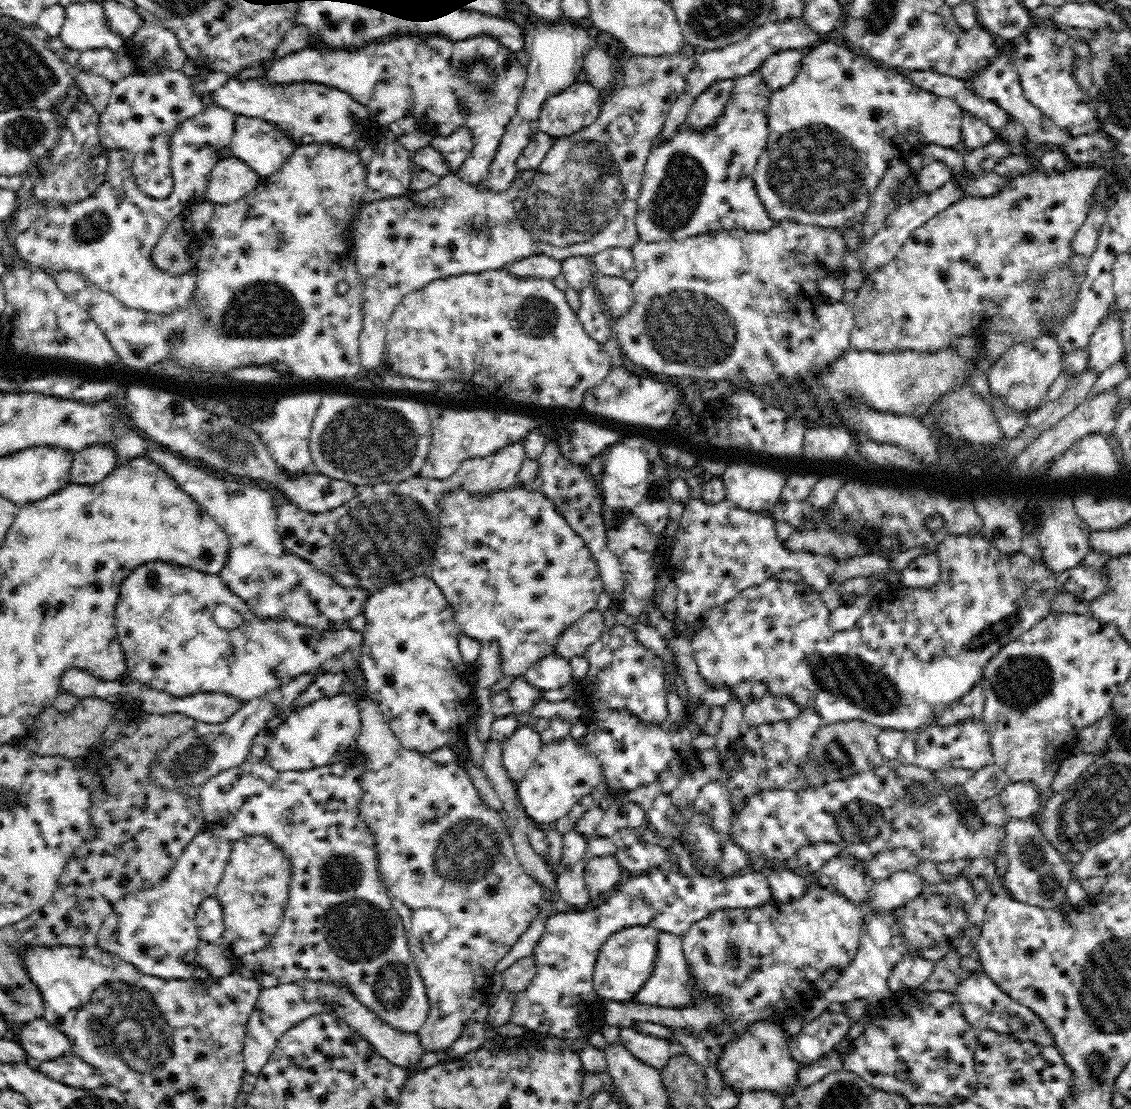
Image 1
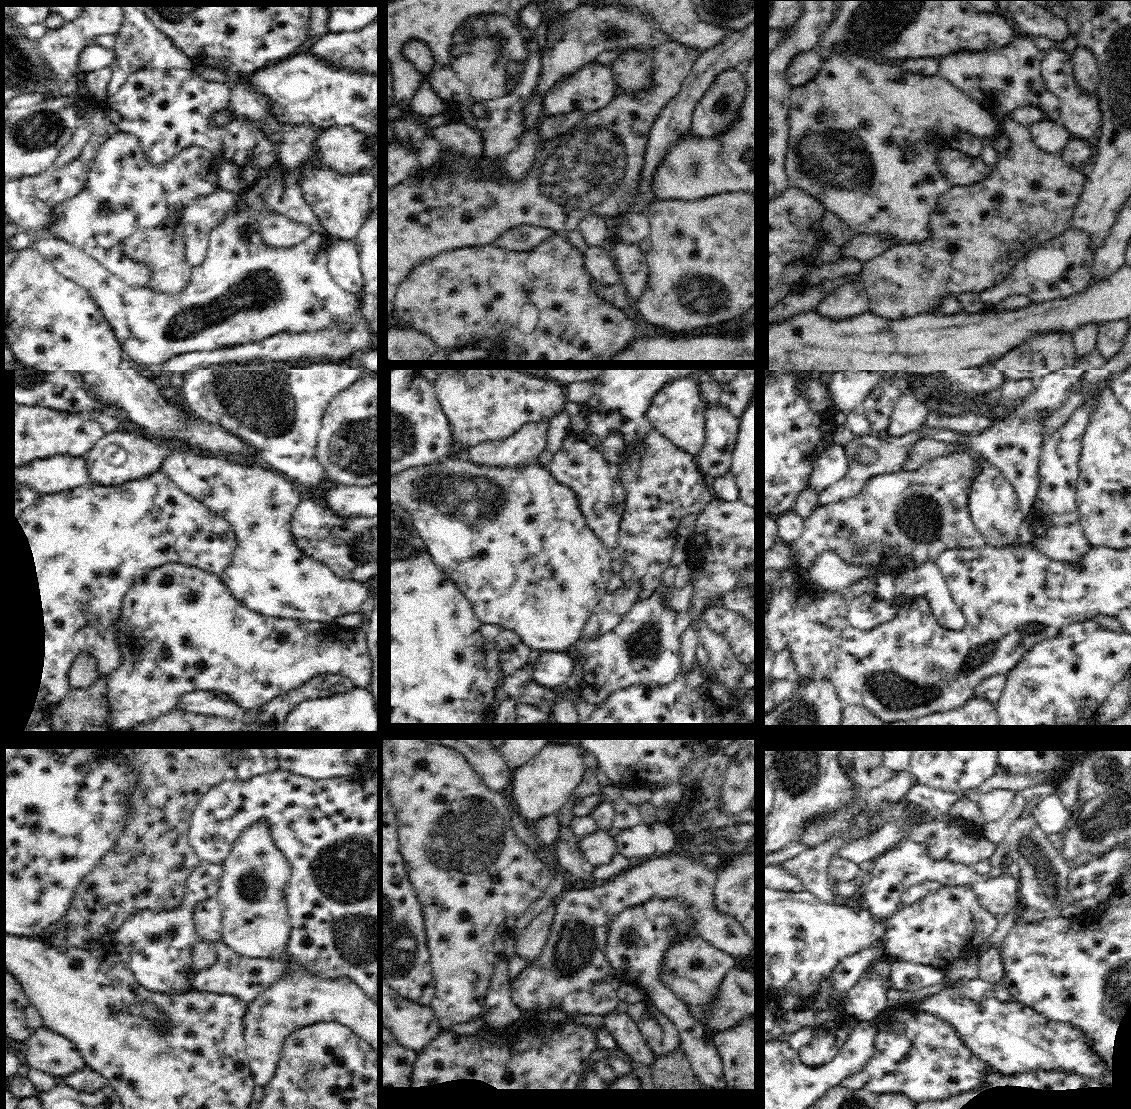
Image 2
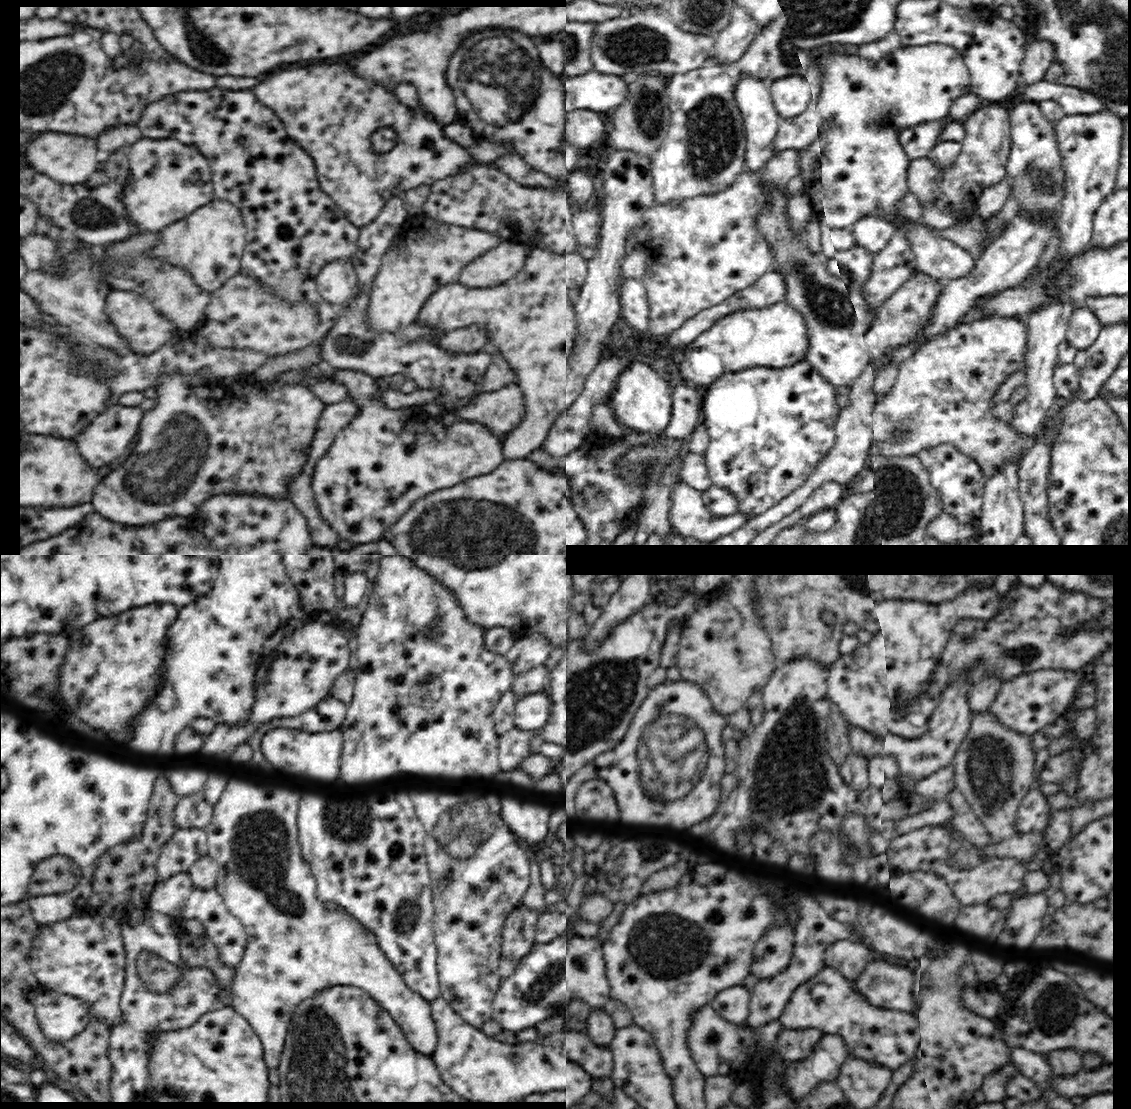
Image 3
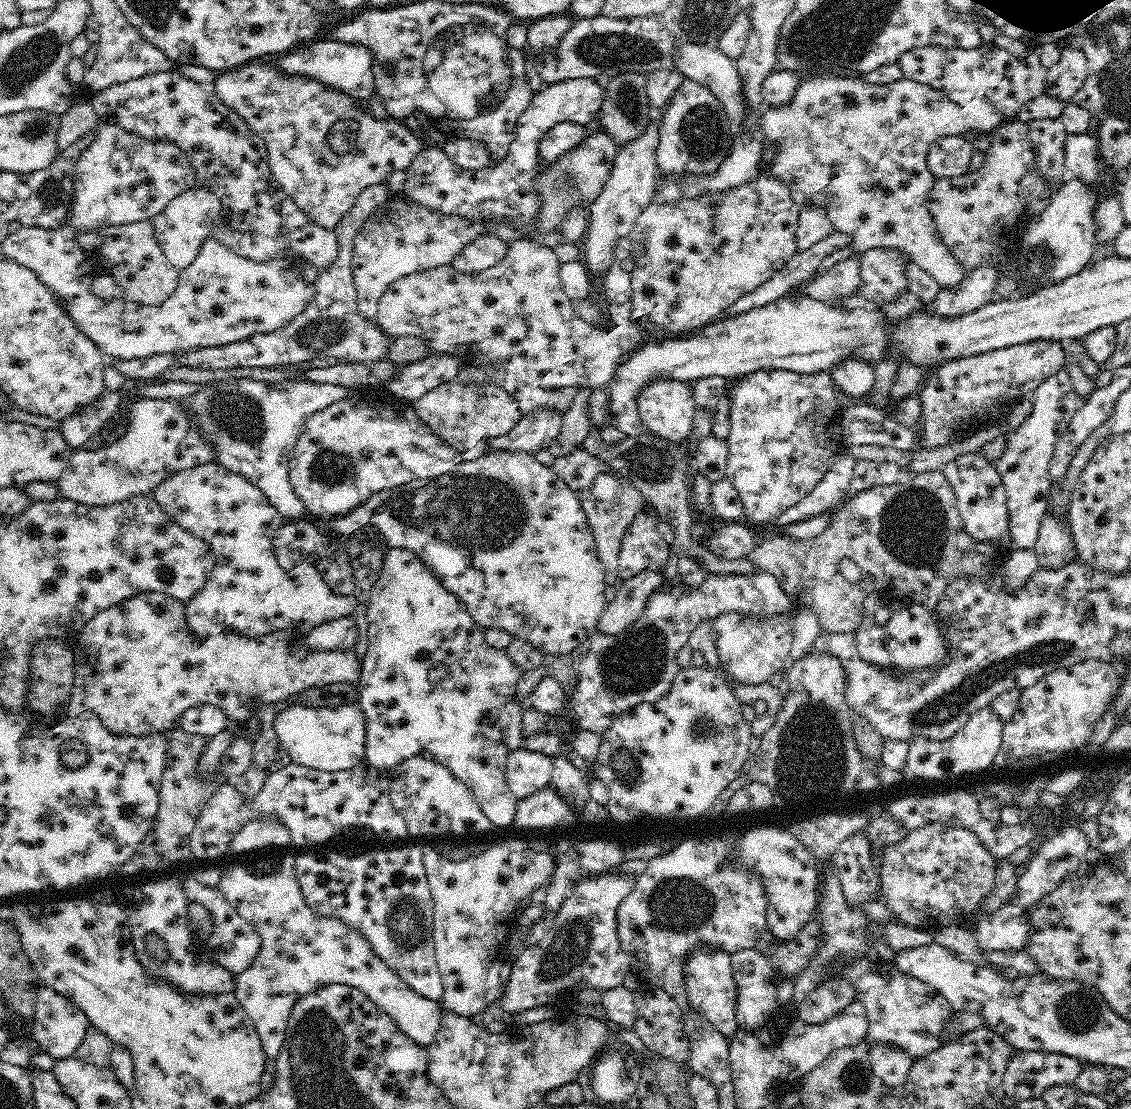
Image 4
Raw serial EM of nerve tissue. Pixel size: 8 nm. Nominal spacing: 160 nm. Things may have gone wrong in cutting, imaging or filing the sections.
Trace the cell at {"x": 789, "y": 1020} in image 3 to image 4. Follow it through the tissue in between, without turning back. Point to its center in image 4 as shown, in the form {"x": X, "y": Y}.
{"x": 901, "y": 1011}

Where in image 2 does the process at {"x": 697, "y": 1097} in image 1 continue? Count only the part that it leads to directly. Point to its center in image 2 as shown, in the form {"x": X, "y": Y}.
{"x": 672, "y": 1075}

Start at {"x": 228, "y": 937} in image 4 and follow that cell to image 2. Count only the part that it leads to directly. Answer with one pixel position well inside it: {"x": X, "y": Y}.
{"x": 350, "y": 919}

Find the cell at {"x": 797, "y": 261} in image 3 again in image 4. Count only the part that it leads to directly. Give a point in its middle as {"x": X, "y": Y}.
{"x": 856, "y": 378}

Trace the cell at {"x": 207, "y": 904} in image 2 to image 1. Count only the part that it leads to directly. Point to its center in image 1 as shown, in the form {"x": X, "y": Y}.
{"x": 210, "y": 921}

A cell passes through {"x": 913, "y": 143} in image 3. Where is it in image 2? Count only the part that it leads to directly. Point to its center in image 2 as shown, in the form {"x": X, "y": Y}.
{"x": 959, "y": 169}

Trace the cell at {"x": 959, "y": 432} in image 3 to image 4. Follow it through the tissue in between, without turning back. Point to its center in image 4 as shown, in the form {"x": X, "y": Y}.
{"x": 962, "y": 388}

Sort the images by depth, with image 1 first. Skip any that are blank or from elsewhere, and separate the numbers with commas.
1, 2, 4, 3

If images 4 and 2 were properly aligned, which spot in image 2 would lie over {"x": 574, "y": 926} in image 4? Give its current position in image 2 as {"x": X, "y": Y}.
{"x": 571, "y": 936}

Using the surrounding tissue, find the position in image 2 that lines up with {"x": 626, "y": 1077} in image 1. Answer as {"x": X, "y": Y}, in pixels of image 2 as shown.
{"x": 631, "y": 1060}

